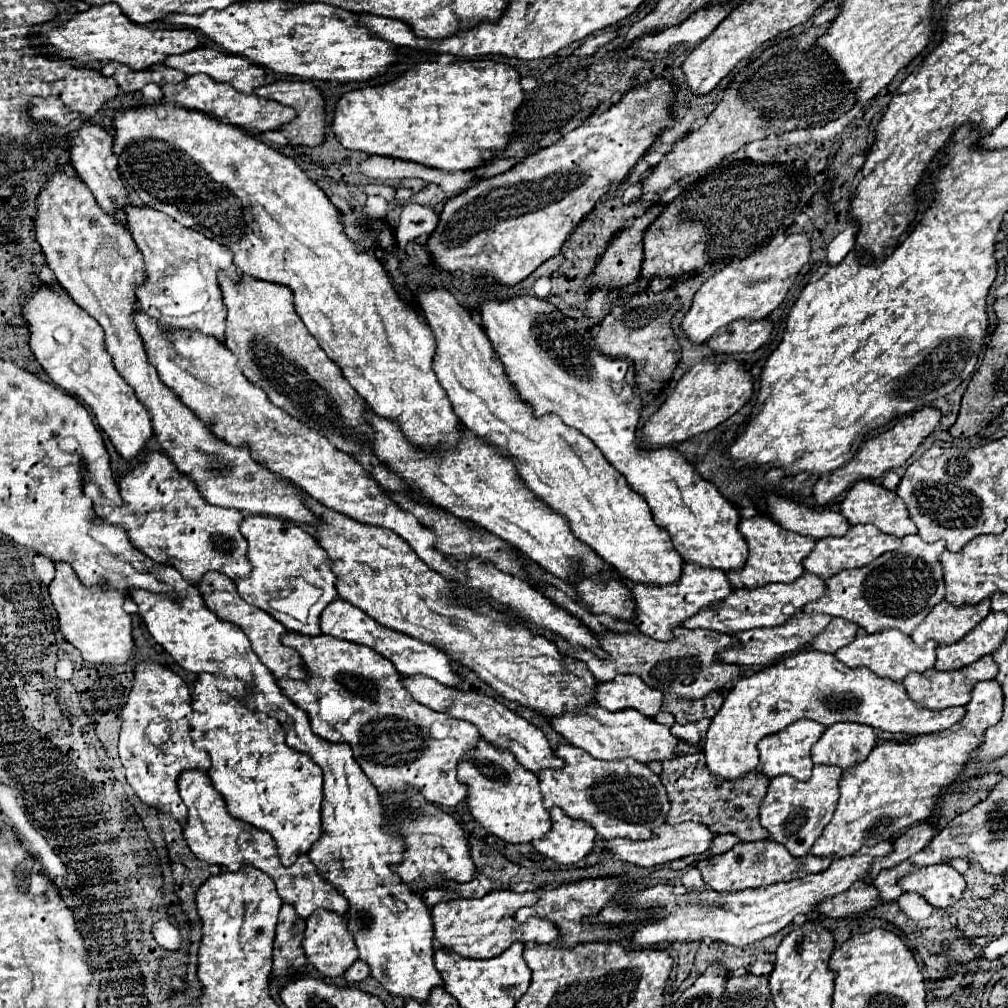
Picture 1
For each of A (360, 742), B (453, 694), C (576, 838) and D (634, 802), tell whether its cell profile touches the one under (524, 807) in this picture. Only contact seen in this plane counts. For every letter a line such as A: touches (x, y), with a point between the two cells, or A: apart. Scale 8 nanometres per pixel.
A: touches (457, 772)
B: touches (520, 763)
C: touches (549, 828)
D: touches (540, 793)

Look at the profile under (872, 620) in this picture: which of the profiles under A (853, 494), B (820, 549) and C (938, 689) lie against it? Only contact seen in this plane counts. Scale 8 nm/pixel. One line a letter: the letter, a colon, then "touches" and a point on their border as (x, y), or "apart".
A: touches (909, 534)
B: touches (868, 563)
C: apart

